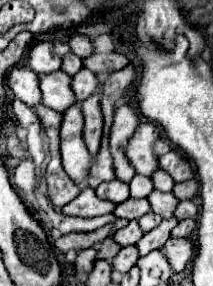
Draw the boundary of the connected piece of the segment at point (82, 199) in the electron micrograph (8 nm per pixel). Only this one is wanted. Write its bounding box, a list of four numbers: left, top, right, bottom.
[62,187,116,217]

